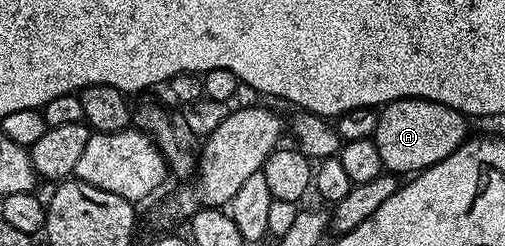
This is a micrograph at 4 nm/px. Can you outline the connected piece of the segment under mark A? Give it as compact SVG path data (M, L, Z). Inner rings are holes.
M398 99L381 108L372 138L376 149L380 149L383 168L399 177L406 177L444 161L444 157L466 142L466 123L467 116L443 103L427 99Z

